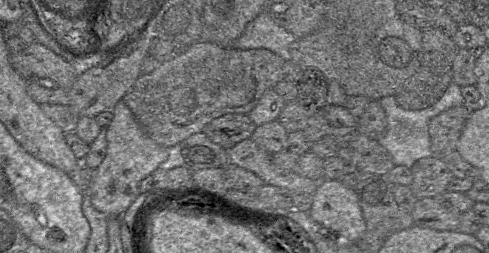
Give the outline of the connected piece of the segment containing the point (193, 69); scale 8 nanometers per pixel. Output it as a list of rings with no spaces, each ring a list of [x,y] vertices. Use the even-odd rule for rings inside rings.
[[[198,41],[183,54],[161,62],[151,73],[140,75],[123,101],[152,140],[171,147],[225,114],[249,114],[261,96],[281,80],[284,63],[268,49],[224,48]]]

